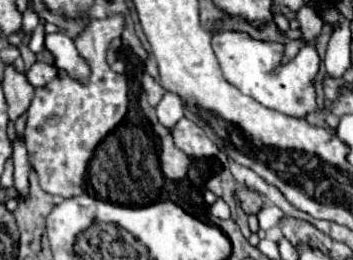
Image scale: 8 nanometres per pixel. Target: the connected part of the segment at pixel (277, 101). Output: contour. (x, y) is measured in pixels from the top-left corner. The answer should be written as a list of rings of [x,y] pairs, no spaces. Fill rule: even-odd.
[[[219,31],[213,35],[213,51],[219,59],[223,77],[241,93],[253,97],[263,107],[279,111],[289,117],[303,119],[317,111],[315,77],[319,71],[319,53],[315,43],[307,43],[289,63],[283,63],[283,43],[259,41],[243,31]]]

